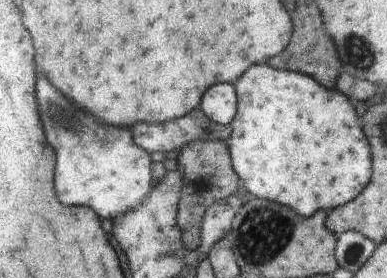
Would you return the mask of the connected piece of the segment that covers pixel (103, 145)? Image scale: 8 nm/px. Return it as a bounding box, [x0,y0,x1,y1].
[39,73,154,219]

